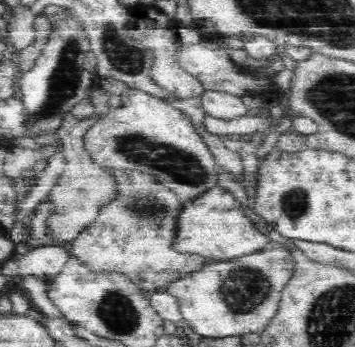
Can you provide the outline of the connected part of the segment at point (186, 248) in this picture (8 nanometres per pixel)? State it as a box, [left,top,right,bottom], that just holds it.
[171,182,269,260]

